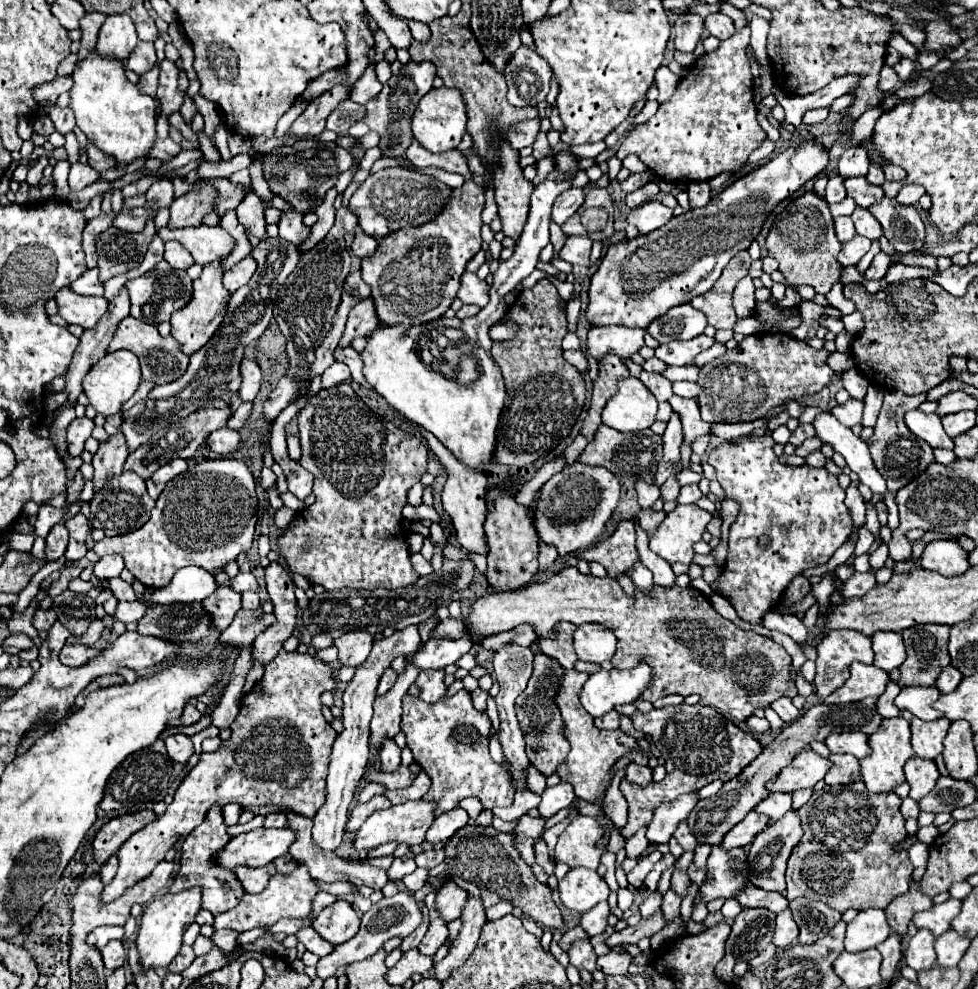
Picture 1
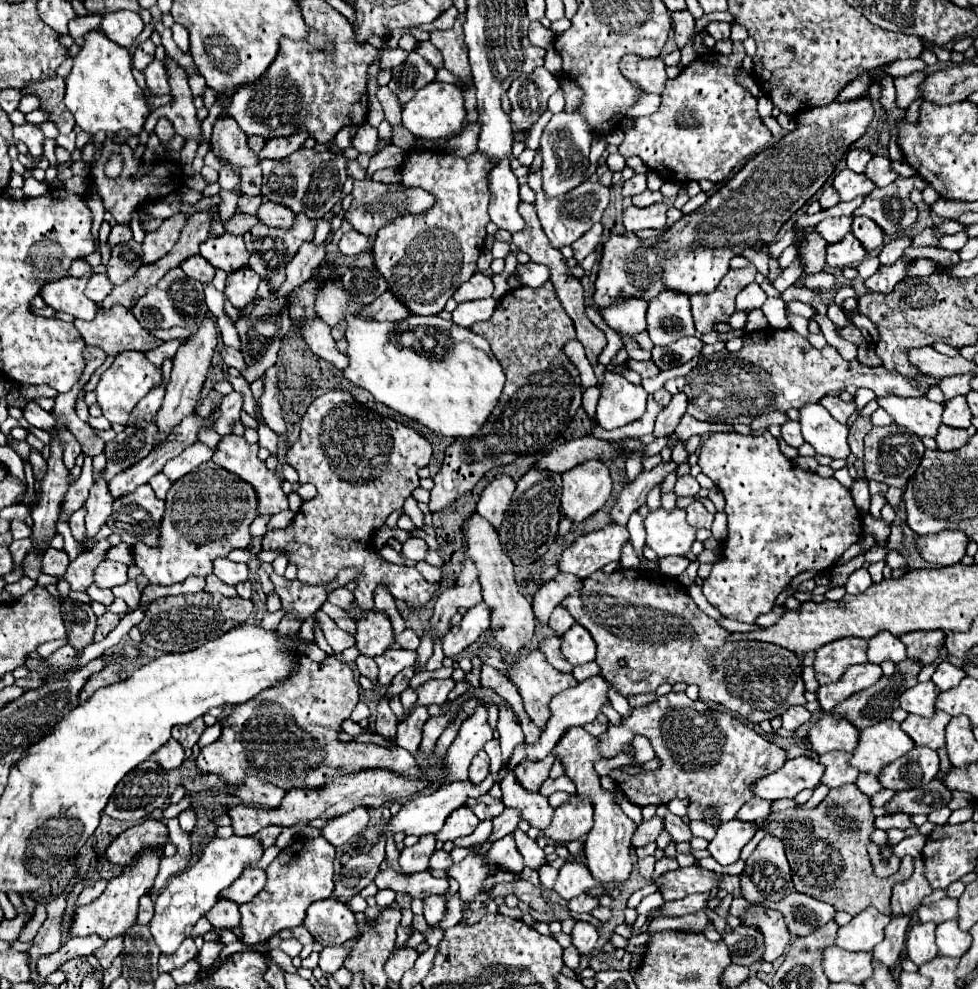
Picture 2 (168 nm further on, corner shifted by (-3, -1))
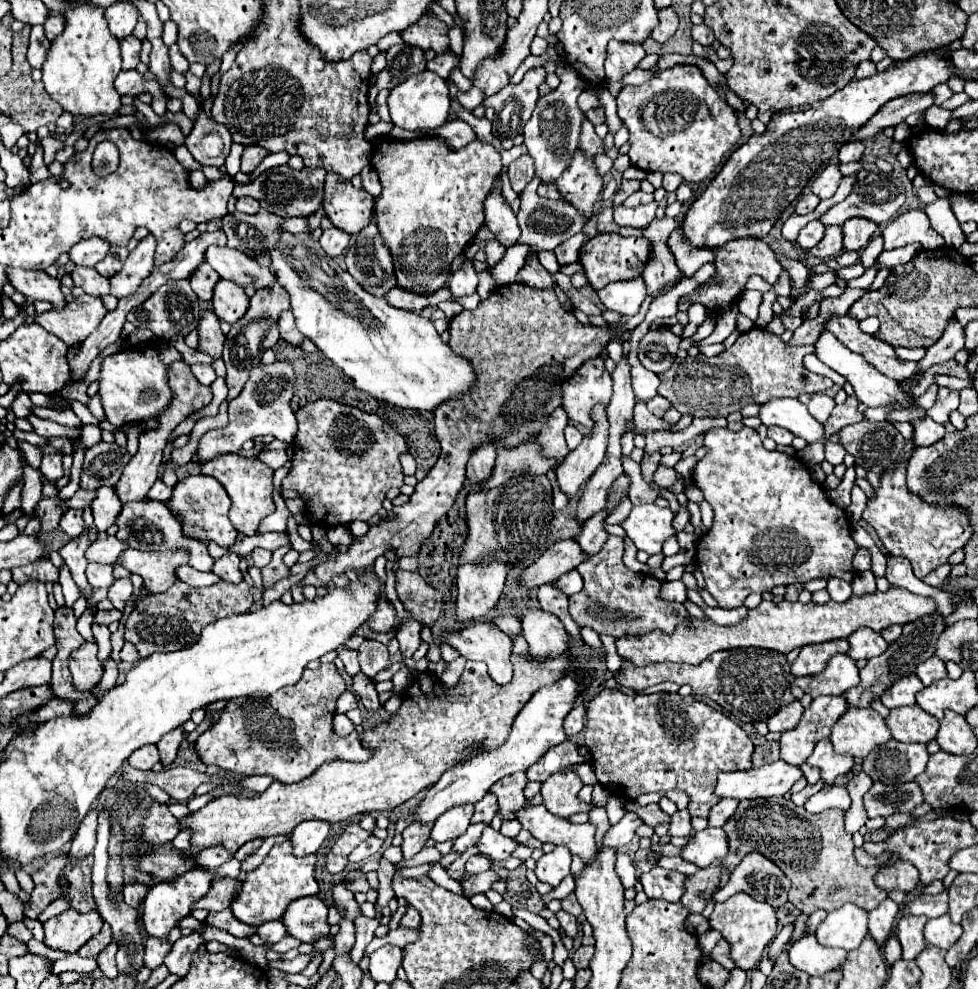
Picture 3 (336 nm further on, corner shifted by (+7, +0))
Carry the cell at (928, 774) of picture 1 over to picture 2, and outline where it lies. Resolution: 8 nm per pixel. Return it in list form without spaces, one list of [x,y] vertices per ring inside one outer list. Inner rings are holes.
[[[913,747],[895,763],[889,763],[877,777],[885,789],[901,791],[929,783],[939,773],[939,755],[927,747]]]

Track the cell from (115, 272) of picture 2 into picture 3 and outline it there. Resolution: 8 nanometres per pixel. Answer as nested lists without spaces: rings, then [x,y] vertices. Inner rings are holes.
[[[111,246],[107,256],[99,264],[95,264],[95,270],[101,276],[111,278],[113,274],[117,274],[123,268],[123,262],[127,260],[127,254],[129,254],[129,250],[125,246]]]

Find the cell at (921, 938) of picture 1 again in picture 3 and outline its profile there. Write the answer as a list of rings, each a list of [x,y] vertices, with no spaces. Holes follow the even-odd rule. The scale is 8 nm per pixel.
[[[903,916],[897,924],[897,938],[903,948],[903,960],[915,960],[919,952],[927,948],[923,926],[927,918],[923,916]]]

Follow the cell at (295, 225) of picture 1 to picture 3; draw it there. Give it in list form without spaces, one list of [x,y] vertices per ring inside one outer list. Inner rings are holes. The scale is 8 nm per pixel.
[[[239,198],[235,206],[237,206],[239,212],[245,212],[245,214],[257,214],[259,208],[261,208],[255,198]]]

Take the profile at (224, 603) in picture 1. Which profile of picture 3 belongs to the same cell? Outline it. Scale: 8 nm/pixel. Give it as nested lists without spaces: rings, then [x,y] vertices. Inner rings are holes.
[[[179,566],[179,580],[187,582],[189,586],[195,586],[195,588],[201,588],[201,586],[211,586],[211,584],[217,584],[221,578],[213,572],[197,572],[195,568],[191,566]]]

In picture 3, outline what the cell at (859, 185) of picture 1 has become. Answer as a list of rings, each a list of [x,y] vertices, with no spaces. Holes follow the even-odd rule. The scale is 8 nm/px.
[[[827,166],[811,180],[811,192],[823,200],[831,198],[839,188],[841,178],[843,178],[843,174],[841,174],[839,166]]]

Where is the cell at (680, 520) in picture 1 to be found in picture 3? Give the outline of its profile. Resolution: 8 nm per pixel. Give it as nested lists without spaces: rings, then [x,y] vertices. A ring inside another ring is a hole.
[[[655,504],[635,506],[627,520],[621,522],[627,536],[639,550],[647,554],[659,554],[663,542],[669,536],[675,536],[673,528],[673,512],[669,508],[659,508]]]

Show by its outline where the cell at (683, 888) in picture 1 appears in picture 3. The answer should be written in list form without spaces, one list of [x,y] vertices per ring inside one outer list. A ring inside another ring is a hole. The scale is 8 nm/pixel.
[[[687,809],[677,810],[671,816],[668,833],[672,837],[685,837],[691,833],[691,816]]]

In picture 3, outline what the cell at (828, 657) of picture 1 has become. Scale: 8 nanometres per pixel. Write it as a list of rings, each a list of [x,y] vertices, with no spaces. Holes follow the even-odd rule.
[[[835,640],[835,642],[825,642],[825,644],[811,644],[801,648],[799,658],[791,664],[791,674],[793,676],[815,676],[821,674],[827,668],[827,662],[835,654],[847,654],[849,642],[847,640]]]

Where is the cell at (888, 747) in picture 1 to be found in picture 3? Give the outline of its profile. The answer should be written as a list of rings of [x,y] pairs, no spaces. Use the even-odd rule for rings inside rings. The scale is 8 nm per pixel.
[[[847,708],[843,718],[839,718],[831,732],[835,752],[849,754],[853,758],[865,758],[875,746],[881,746],[889,740],[891,734],[887,730],[885,718],[873,708]]]

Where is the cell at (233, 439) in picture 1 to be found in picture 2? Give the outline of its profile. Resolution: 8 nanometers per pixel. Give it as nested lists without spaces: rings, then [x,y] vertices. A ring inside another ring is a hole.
[[[225,435],[225,437],[221,437],[221,441],[217,445],[217,453],[213,455],[213,463],[227,469],[227,471],[231,471],[231,473],[235,473],[241,481],[255,487],[255,491],[257,491],[257,513],[259,515],[275,515],[275,513],[281,513],[281,511],[289,509],[287,497],[281,491],[283,479],[277,471],[269,471],[265,467],[265,463],[259,461],[257,451],[259,451],[259,445],[249,445],[243,437]]]

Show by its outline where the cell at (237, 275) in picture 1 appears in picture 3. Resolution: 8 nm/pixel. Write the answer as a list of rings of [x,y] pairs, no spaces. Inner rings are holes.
[[[219,280],[211,302],[213,302],[213,312],[217,314],[217,318],[233,324],[235,320],[239,320],[239,316],[245,314],[249,306],[249,296],[235,282]]]

